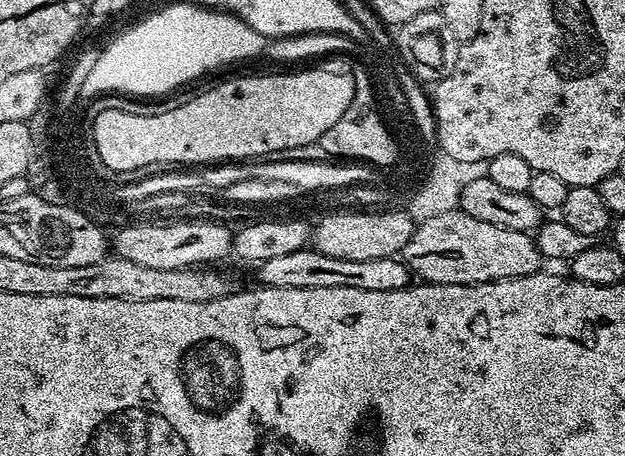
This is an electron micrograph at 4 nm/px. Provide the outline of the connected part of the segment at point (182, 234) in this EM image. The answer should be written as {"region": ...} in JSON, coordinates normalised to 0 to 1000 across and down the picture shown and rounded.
{"region":[[[291,478],[283,487],[216,487],[211,496],[197,496],[181,513],[181,548],[200,570],[213,570],[213,579],[226,579],[230,588],[296,588],[320,579],[350,579],[362,557],[373,548],[373,504],[368,493],[336,478]]]}

